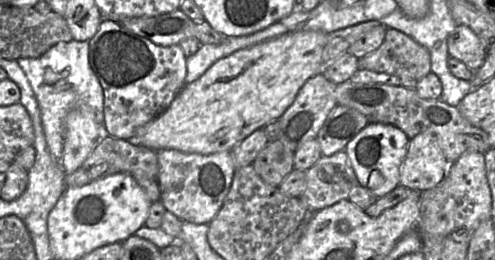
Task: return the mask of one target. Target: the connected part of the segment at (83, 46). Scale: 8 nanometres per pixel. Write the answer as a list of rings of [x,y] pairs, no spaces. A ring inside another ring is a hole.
[[[73,40],[70,42],[59,42],[50,48],[46,53],[44,53],[39,58],[21,58],[17,60],[17,63],[22,68],[26,74],[29,83],[34,91],[35,97],[38,101],[40,109],[40,119],[42,124],[42,129],[44,132],[44,137],[48,151],[52,157],[59,161],[63,154],[63,145],[64,145],[64,121],[67,114],[74,108],[76,105],[85,103],[92,107],[96,114],[103,115],[103,104],[104,104],[104,94],[102,86],[95,73],[93,72],[89,64],[89,45],[88,41],[76,41]],[[64,70],[68,71],[66,76],[63,76],[58,81],[50,84],[45,78],[46,71],[52,73],[62,74]]]

